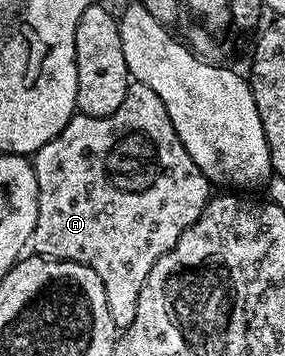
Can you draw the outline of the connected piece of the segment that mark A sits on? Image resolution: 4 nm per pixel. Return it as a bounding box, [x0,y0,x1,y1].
[29,80,213,331]

